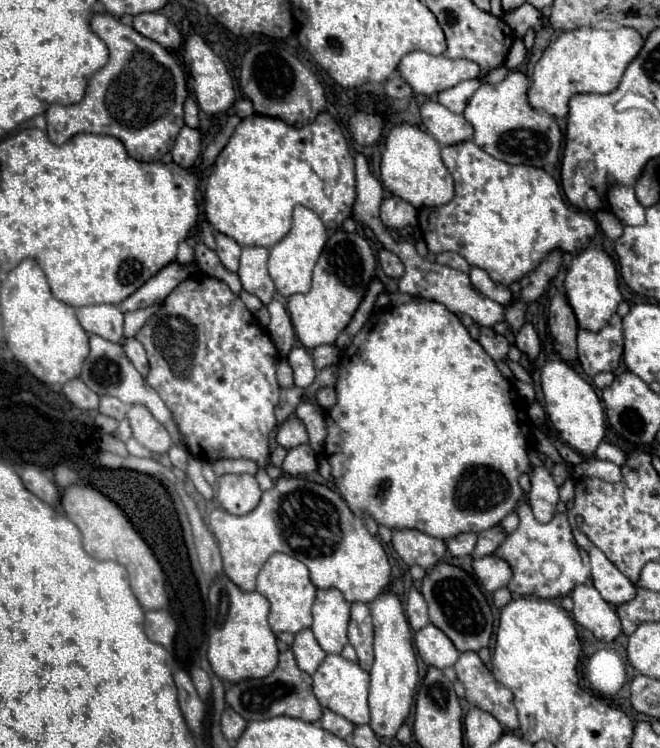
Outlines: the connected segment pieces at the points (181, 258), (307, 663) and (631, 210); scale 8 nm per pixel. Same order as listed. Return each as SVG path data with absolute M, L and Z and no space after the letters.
M182 242L182 244L178 246L176 262L178 262L180 266L190 266L190 264L194 264L194 262L196 262L196 258L194 258L194 250L192 250L186 242Z
M312 630L298 632L296 640L292 644L292 650L294 650L294 656L296 656L298 668L308 672L308 674L314 674L316 668L320 666L320 662L324 660L324 656L326 656L326 652L322 652L320 644L316 642Z
M614 184L608 192L608 202L614 212L614 216L624 226L642 226L644 224L644 206L638 202L634 188Z

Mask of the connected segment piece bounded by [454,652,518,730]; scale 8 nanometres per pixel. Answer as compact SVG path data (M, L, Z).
M462 652L454 670L466 688L466 700L470 704L490 712L506 730L518 730L514 694L494 680L476 652Z

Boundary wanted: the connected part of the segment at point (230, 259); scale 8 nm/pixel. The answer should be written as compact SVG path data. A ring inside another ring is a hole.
M216 232L216 254L220 258L220 262L230 270L230 272L236 272L238 270L238 260L240 260L240 244L236 240L232 240L230 236L226 234L220 234Z

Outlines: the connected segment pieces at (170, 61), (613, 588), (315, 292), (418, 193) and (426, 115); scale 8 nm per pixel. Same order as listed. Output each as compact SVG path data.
M94 14L90 18L90 28L106 42L110 60L88 80L86 94L78 104L52 104L46 110L48 138L54 144L64 144L80 132L108 134L122 140L126 152L136 160L162 160L162 156L172 150L184 126L186 80L180 64L158 42L138 34L132 26L122 24L110 14Z
M574 530L576 544L590 554L592 568L592 586L598 588L600 596L618 606L622 602L630 602L636 596L636 586L578 530Z
M338 230L332 234L332 238L328 238L328 244L314 268L310 292L288 298L290 320L304 348L312 350L322 344L334 344L336 336L348 326L358 304L362 302L370 282L376 276L376 268L376 254L372 254L366 238L358 234L346 234L344 230Z
M402 122L402 124L394 124L384 140L384 152L381 153L380 160L380 181L383 187L389 190L394 196L410 202L414 208L422 208L422 206L442 206L448 204L454 198L454 182L452 176L448 174L442 158L440 158L440 146L438 142L424 130Z
M426 100L420 106L420 116L422 116L426 130L442 146L452 146L452 144L458 144L464 140L472 140L474 130L464 120L464 116L450 112L446 106L442 106L434 100Z

